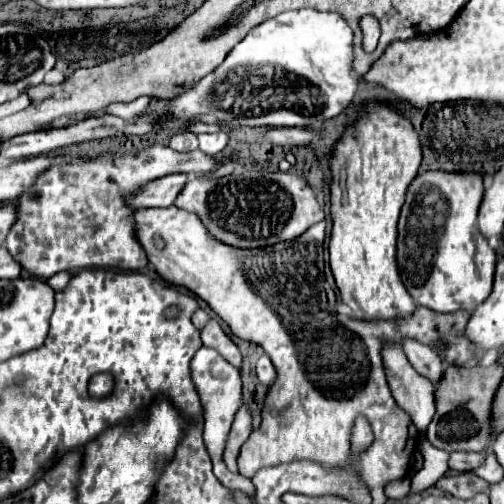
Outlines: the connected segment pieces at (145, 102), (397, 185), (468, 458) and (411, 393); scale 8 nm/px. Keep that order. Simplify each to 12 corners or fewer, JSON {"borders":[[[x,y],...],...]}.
{"borders":[[[139,97],[131,103],[111,105],[109,113],[137,119],[155,101]],[[379,101],[331,155],[329,265],[351,319],[411,317],[397,221],[421,165]],[[451,453],[449,469],[471,471],[487,453]],[[385,347],[391,393],[419,431],[435,415],[435,387],[403,349]]]}

